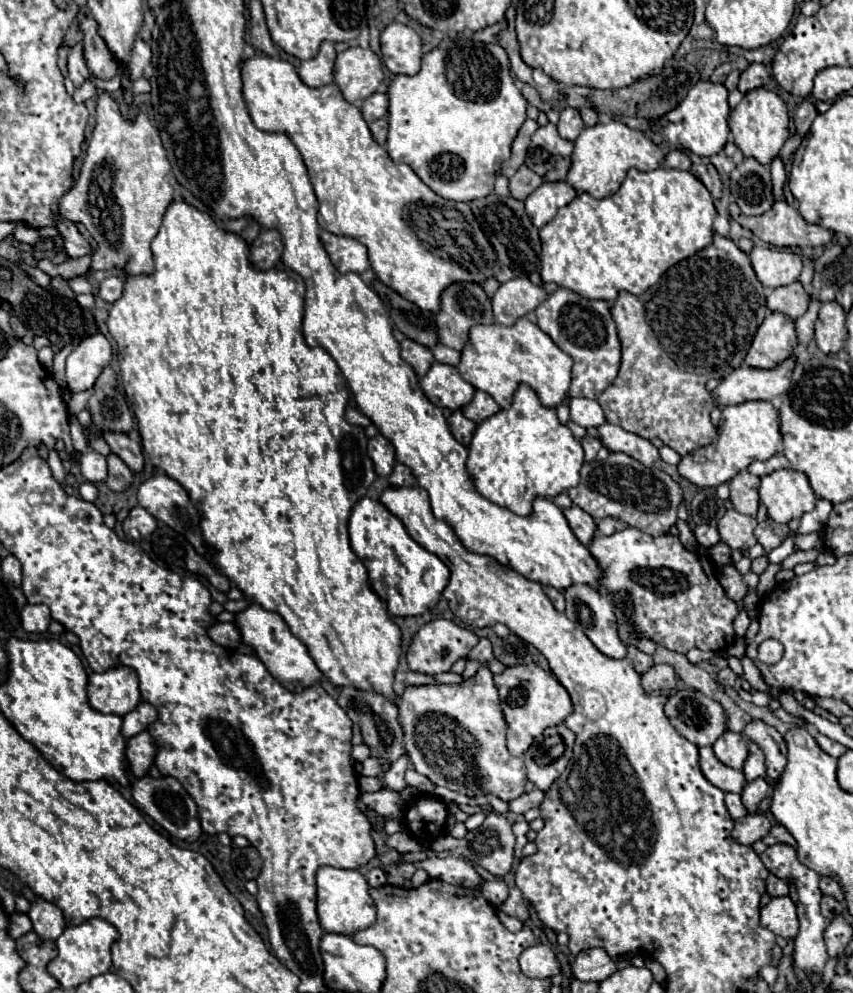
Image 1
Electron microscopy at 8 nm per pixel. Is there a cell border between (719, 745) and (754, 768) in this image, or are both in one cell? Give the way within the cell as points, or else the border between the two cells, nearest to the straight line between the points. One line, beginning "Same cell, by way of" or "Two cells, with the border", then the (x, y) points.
Two cells, with the border (743, 771), (744, 764), (746, 763), (746, 760), (749, 756), (749, 750), (747, 745), (748, 740)

